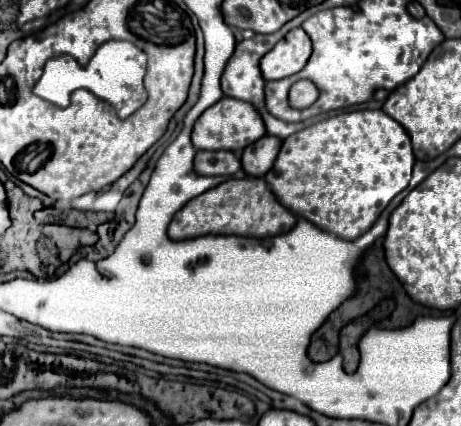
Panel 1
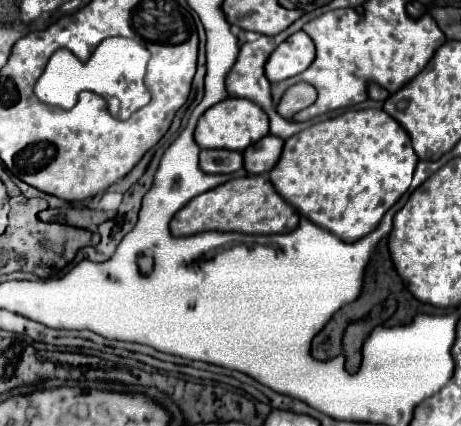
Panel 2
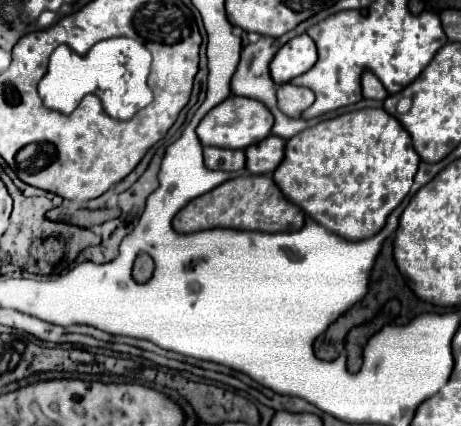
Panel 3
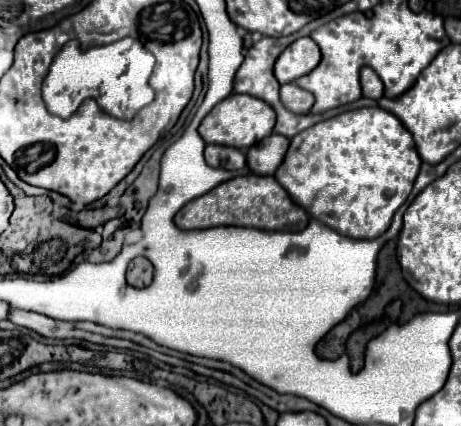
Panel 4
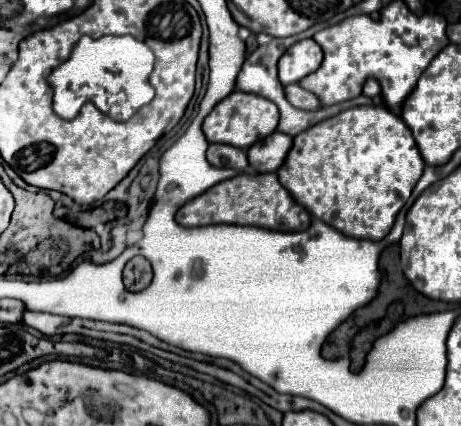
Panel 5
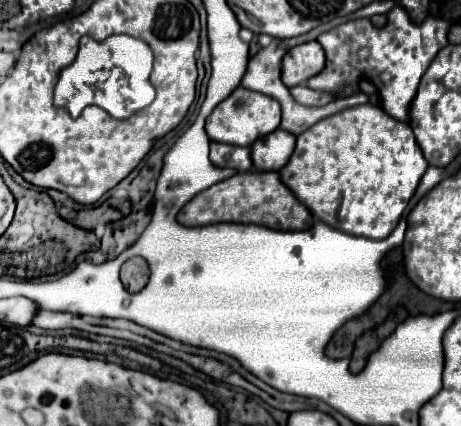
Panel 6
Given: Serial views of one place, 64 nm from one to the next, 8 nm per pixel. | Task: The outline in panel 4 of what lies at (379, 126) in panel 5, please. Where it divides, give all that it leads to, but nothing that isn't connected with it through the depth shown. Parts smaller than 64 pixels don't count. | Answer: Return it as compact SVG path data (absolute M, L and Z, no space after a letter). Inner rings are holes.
M374 106L342 112L296 134L274 176L296 204L300 204L316 220L328 224L332 230L348 238L378 238L384 230L388 230L394 212L406 202L420 172L420 164L422 160L416 152L412 134L396 116L392 116L392 112Z

